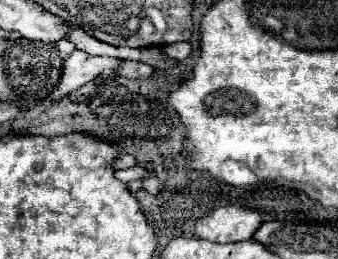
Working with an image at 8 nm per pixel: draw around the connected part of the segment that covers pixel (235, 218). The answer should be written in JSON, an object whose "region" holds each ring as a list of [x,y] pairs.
{"region":[[[226,205],[220,207],[206,217],[196,221],[196,235],[206,241],[216,243],[232,243],[232,241],[246,241],[262,223],[256,211],[248,207]]]}

